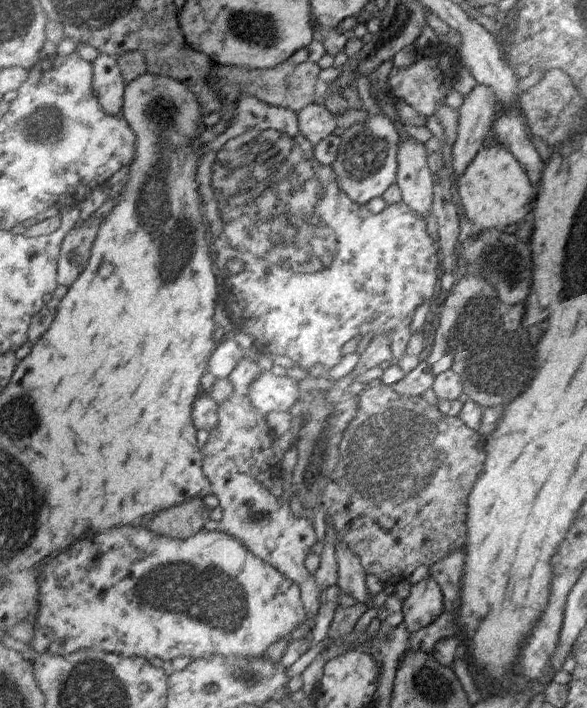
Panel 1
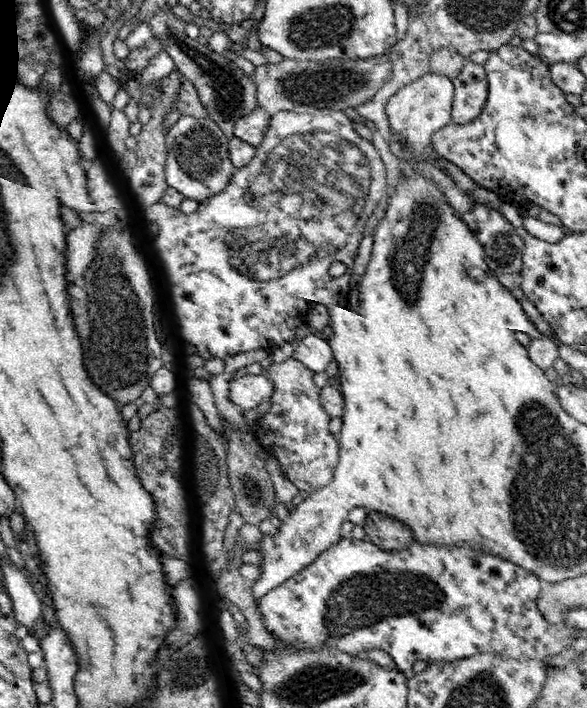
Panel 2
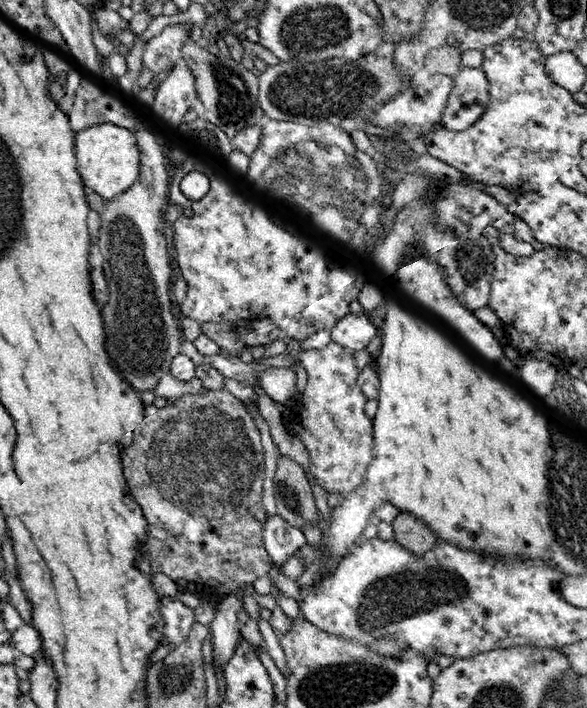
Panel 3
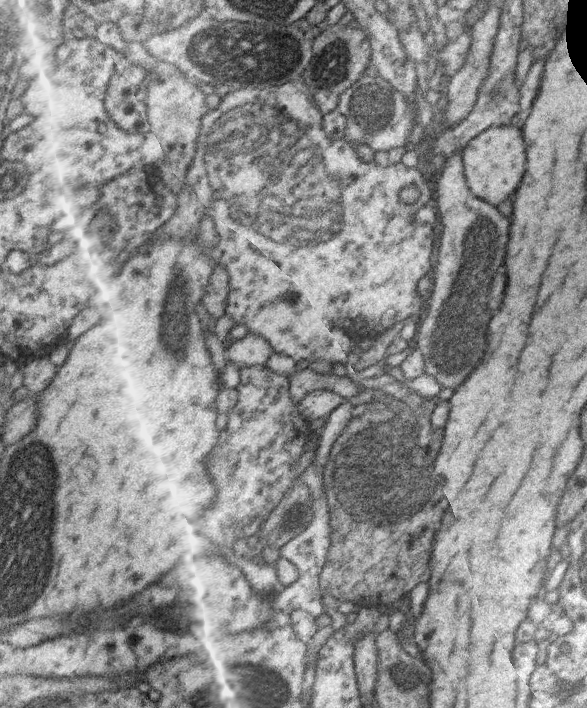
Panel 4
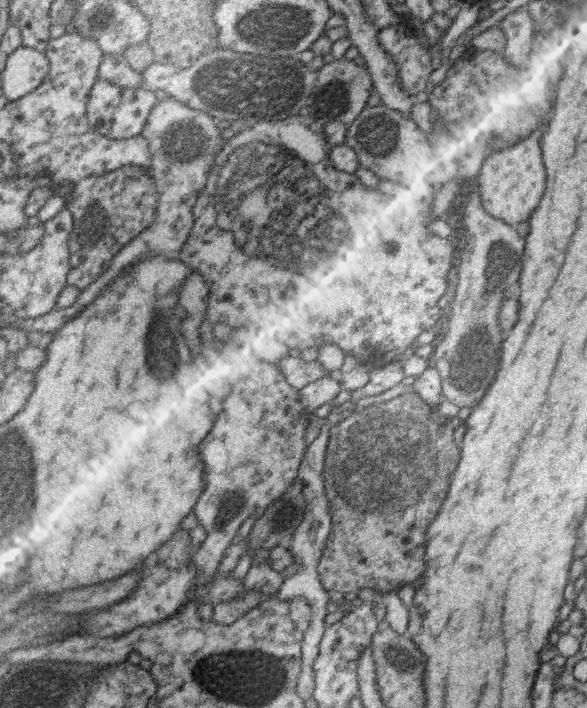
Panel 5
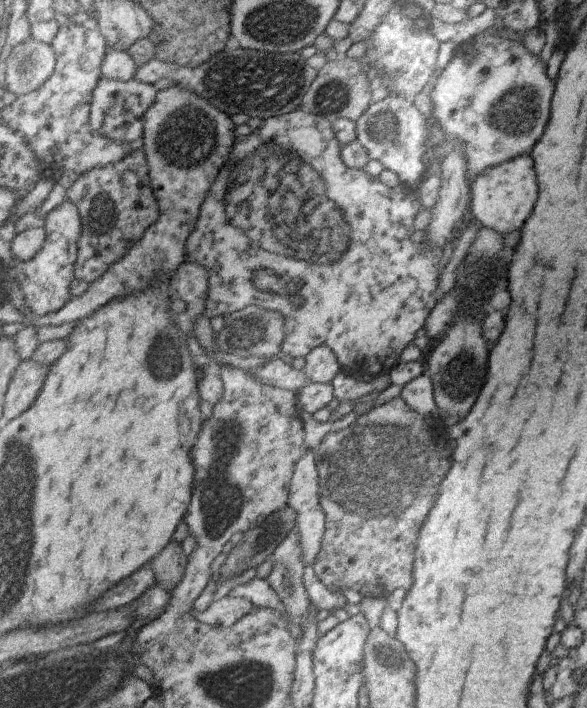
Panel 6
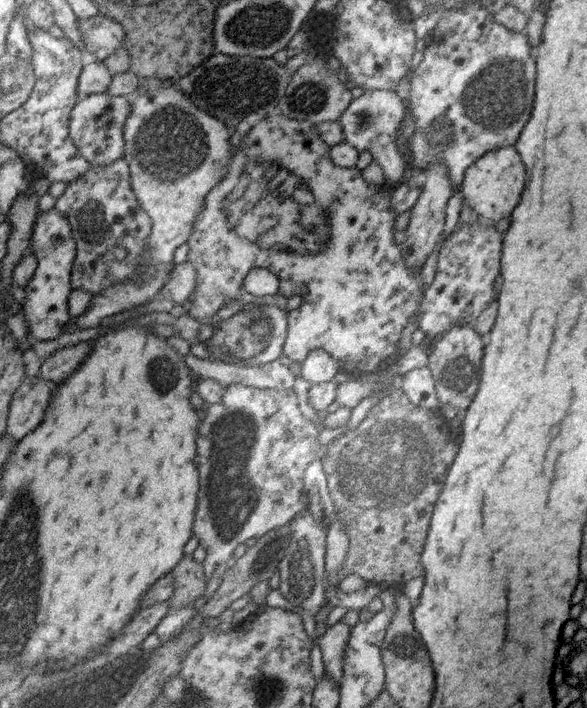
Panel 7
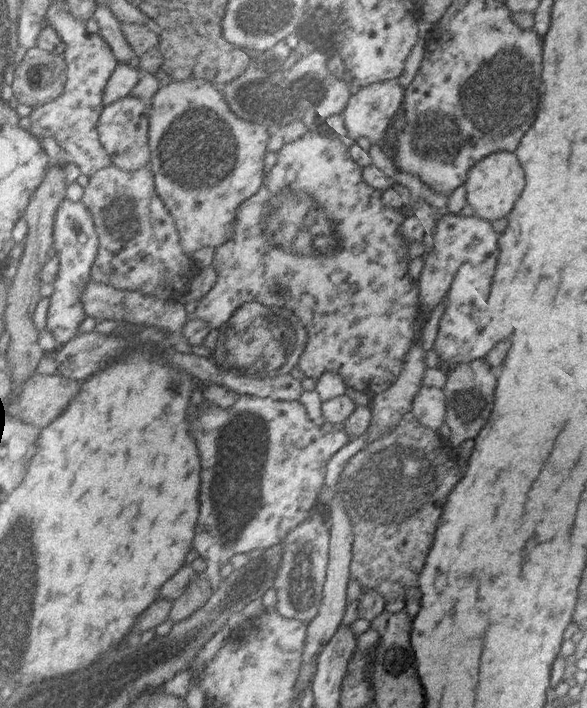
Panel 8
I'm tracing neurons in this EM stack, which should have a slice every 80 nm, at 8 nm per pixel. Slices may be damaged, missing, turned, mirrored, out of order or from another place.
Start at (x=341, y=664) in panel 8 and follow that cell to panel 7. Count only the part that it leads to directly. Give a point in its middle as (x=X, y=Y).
(x=333, y=644)

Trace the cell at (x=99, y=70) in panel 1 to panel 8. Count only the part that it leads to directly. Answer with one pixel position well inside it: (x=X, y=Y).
(x=123, y=129)

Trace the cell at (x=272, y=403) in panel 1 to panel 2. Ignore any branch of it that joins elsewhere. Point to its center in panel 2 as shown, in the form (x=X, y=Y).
(x=245, y=393)

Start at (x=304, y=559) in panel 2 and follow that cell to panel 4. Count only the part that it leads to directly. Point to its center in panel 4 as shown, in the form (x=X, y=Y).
(x=115, y=484)

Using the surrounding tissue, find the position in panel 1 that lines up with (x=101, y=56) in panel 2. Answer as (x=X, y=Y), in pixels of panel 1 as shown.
(x=466, y=53)

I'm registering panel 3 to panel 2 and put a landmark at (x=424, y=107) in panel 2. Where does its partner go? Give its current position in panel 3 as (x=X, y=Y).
(x=419, y=110)

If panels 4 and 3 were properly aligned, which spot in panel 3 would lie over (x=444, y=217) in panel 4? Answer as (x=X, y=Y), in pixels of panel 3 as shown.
(x=160, y=210)

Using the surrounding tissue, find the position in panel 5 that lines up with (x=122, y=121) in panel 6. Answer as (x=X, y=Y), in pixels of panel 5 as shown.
(x=116, y=127)

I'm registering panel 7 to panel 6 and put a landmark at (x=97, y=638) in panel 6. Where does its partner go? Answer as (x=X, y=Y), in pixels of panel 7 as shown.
(x=117, y=651)

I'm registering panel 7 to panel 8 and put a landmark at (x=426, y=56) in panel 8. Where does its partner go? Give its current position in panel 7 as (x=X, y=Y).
(x=420, y=60)

